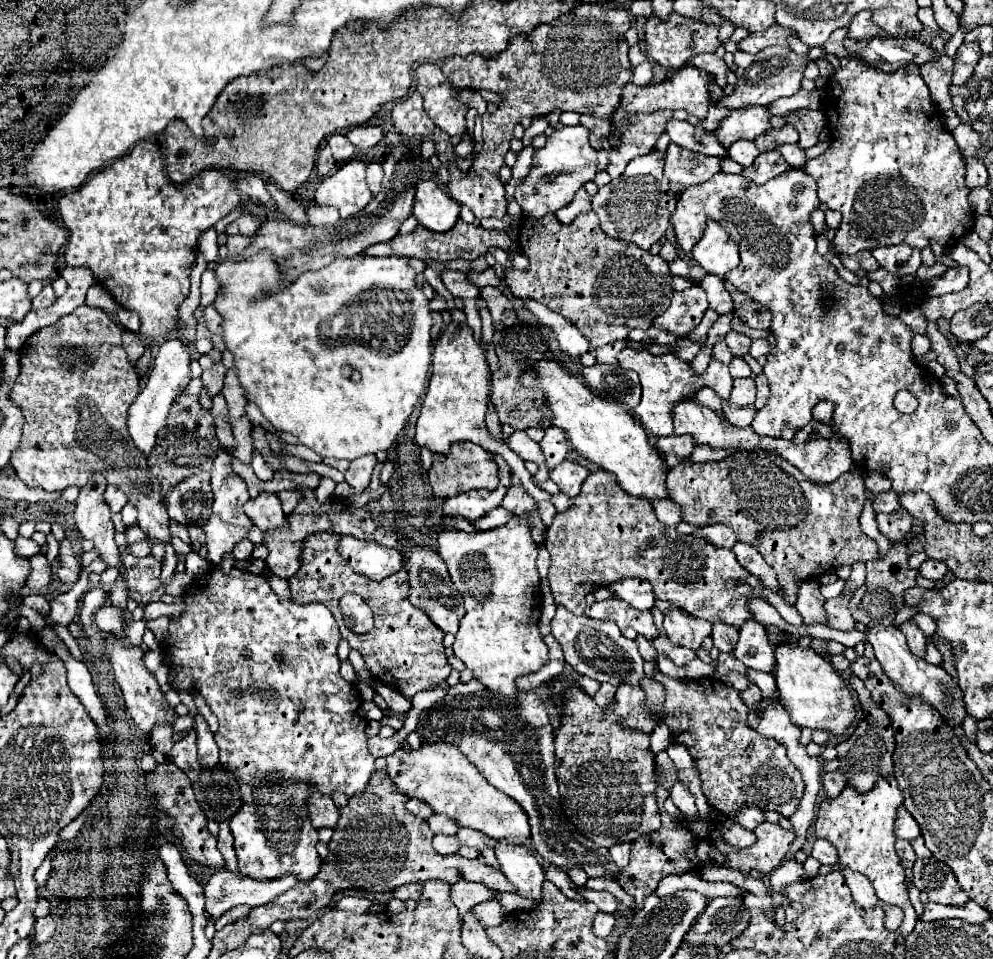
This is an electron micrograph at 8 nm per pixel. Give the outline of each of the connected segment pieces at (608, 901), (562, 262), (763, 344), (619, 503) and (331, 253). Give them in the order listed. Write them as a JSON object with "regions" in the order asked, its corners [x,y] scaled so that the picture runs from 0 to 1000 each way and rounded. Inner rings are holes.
{"regions":[[[[586,924],[584,934],[592,941],[598,941],[606,951],[612,951],[612,953],[618,953],[620,947],[622,947],[622,941],[614,930],[598,930],[598,928],[592,928],[592,926]]],[[[600,221],[584,223],[576,234],[564,234],[558,223],[544,229],[528,225],[522,252],[526,265],[534,271],[534,277],[530,282],[514,279],[508,284],[508,294],[516,309],[542,313],[556,325],[576,334],[578,340],[596,357],[596,361],[610,361],[618,355],[628,355],[636,342],[653,344],[657,342],[657,334],[673,321],[673,313],[679,304],[673,273],[667,267],[659,267],[653,261],[642,259],[640,254],[612,248],[602,236]]],[[[769,352],[757,355],[755,369],[757,369],[759,373],[763,373],[763,371],[773,371],[773,369],[775,369],[775,359],[773,359],[773,355],[769,355]]],[[[602,490],[588,501],[588,509],[581,517],[574,521],[574,528],[570,534],[560,536],[556,548],[550,553],[550,574],[554,576],[554,599],[552,599],[552,609],[554,617],[558,621],[560,632],[568,632],[570,636],[578,640],[586,640],[590,630],[588,624],[590,619],[602,615],[602,613],[612,613],[614,609],[630,603],[647,603],[653,605],[659,613],[661,624],[673,626],[679,632],[691,636],[699,644],[707,644],[715,651],[729,649],[737,651],[739,655],[747,655],[749,649],[759,647],[757,638],[753,636],[753,630],[757,624],[765,624],[765,619],[757,621],[745,621],[741,619],[743,609],[755,609],[755,611],[765,611],[765,603],[753,599],[741,584],[741,578],[733,571],[721,571],[713,563],[705,559],[687,559],[681,551],[671,551],[659,536],[659,530],[653,521],[649,519],[638,519],[632,517],[620,503],[620,496],[614,492]]],[[[403,142],[401,152],[395,154],[391,165],[387,167],[387,186],[385,186],[385,200],[359,225],[350,225],[348,229],[340,229],[338,236],[324,238],[324,236],[302,236],[294,234],[290,229],[268,229],[260,242],[256,244],[254,252],[246,259],[242,265],[242,271],[248,271],[262,261],[272,261],[276,265],[276,271],[284,284],[286,296],[292,296],[308,282],[320,282],[330,277],[342,267],[354,269],[359,265],[365,265],[371,257],[381,252],[391,252],[399,246],[403,234],[415,223],[415,206],[419,200],[419,192],[423,190],[423,144],[411,144]]]]}

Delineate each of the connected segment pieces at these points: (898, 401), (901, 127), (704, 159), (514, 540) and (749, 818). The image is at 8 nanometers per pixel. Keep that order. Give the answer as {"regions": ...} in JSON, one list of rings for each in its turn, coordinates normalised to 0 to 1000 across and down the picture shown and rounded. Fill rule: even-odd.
{"regions":[[[[908,407],[908,409],[904,409],[904,411],[900,413],[900,423],[902,423],[906,430],[910,430],[910,432],[918,432],[918,430],[922,428],[922,423],[924,423],[924,417],[922,417],[922,413],[918,413],[918,411],[914,411],[912,407]]],[[[864,58],[848,60],[848,71],[832,88],[830,119],[838,142],[836,154],[812,169],[808,175],[824,192],[824,206],[838,219],[848,221],[848,234],[842,240],[842,261],[846,265],[862,265],[894,254],[916,254],[922,259],[935,257],[939,250],[951,259],[961,257],[981,238],[981,221],[975,213],[977,196],[971,192],[971,167],[963,154],[959,140],[945,125],[943,108],[937,102],[924,69],[912,67],[906,73],[892,77]]],[[[675,150],[669,165],[669,184],[677,192],[677,204],[685,204],[693,194],[715,188],[725,177],[725,167]]],[[[518,538],[512,546],[489,553],[489,555],[459,555],[447,553],[441,557],[441,578],[449,586],[455,607],[467,619],[469,642],[463,649],[463,657],[457,667],[457,682],[477,701],[477,707],[489,713],[491,719],[502,722],[506,726],[518,728],[522,724],[518,709],[526,703],[542,701],[552,690],[552,676],[542,657],[542,644],[546,634],[546,619],[544,619],[544,599],[540,594],[540,580],[542,569],[536,563],[536,555],[532,551],[532,540]]],[[[749,842],[741,848],[737,856],[753,865],[758,865],[763,859],[769,857],[770,854],[765,843]]]]}

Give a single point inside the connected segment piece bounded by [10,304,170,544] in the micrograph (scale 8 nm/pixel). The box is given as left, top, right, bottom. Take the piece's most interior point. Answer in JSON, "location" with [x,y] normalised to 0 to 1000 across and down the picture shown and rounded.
{"location":[78,383]}

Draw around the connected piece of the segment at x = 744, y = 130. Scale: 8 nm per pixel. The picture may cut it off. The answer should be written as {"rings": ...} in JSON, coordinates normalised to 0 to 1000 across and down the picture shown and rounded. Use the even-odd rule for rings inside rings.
{"rings":[[[773,111],[769,113],[745,113],[747,117],[737,117],[733,123],[727,125],[725,133],[719,138],[719,142],[725,146],[725,150],[729,154],[735,154],[741,146],[751,144],[751,146],[759,146],[761,142],[765,142],[767,138],[775,136],[775,115]]]}

